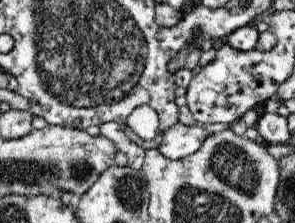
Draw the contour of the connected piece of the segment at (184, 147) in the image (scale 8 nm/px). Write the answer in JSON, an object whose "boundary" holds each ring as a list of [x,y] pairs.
{"boundary":[[[174,124],[164,135],[157,150],[169,160],[181,160],[197,152],[208,134],[200,124],[185,126]]]}

